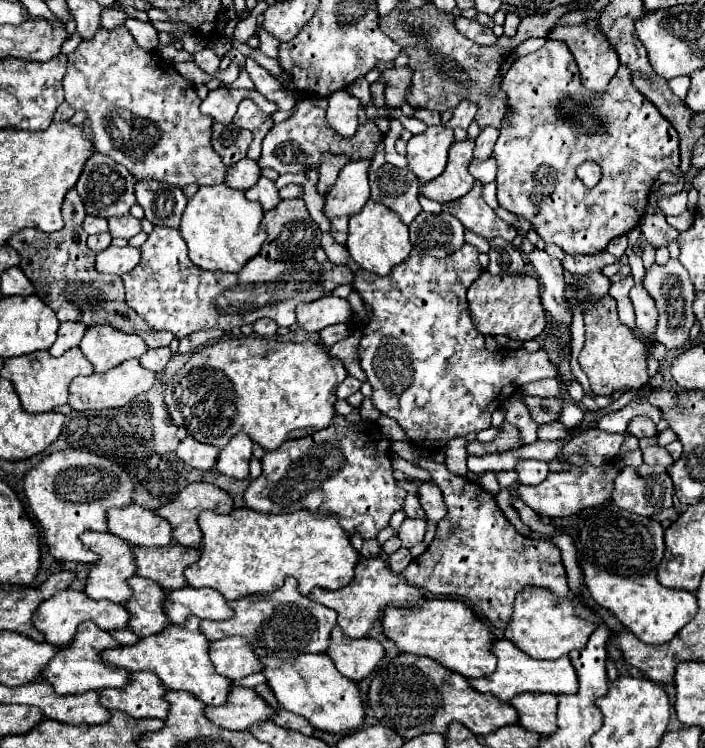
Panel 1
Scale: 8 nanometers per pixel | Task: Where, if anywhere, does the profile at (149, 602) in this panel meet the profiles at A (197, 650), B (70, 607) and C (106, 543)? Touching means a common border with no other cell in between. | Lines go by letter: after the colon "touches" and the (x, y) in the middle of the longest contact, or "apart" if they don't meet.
A: touches (157, 633)
B: touches (128, 612)
C: touches (129, 588)

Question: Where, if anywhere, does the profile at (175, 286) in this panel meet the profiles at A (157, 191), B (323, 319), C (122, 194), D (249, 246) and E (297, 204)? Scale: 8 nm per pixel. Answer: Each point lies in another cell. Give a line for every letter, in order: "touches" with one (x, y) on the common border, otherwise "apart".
A: touches (167, 226)
B: touches (304, 302)
C: apart
D: touches (209, 269)
E: touches (272, 259)

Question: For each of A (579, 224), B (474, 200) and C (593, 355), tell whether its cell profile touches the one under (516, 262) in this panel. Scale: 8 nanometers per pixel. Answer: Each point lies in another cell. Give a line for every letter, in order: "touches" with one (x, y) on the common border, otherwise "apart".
A: apart
B: touches (500, 237)
C: apart

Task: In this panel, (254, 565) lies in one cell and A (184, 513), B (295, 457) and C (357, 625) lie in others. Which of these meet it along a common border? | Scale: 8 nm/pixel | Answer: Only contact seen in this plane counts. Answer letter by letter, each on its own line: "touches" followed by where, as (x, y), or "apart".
A: touches (198, 523)
B: touches (282, 513)
C: touches (340, 587)

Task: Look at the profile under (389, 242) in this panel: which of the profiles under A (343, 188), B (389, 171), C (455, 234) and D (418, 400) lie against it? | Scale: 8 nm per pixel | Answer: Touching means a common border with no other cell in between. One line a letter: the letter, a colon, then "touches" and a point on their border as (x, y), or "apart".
A: touches (361, 208)
B: touches (390, 209)
C: touches (409, 239)
D: touches (391, 268)

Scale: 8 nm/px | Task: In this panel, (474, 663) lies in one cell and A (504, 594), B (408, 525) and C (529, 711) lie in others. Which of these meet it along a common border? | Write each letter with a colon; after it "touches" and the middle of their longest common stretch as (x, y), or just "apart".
A: touches (466, 604)
B: apart
C: apart

